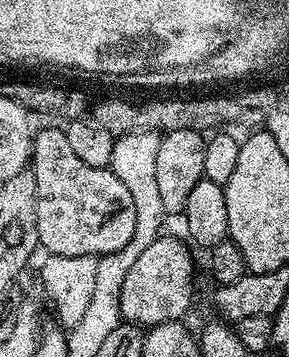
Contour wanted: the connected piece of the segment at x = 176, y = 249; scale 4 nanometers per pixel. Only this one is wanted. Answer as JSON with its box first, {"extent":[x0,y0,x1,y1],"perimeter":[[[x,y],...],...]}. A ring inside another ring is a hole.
{"extent":[120,235,194,326],"perimeter":[[[159,235],[128,270],[120,290],[123,321],[139,326],[181,321],[190,308],[194,300],[194,260],[180,241],[166,235]]]}

